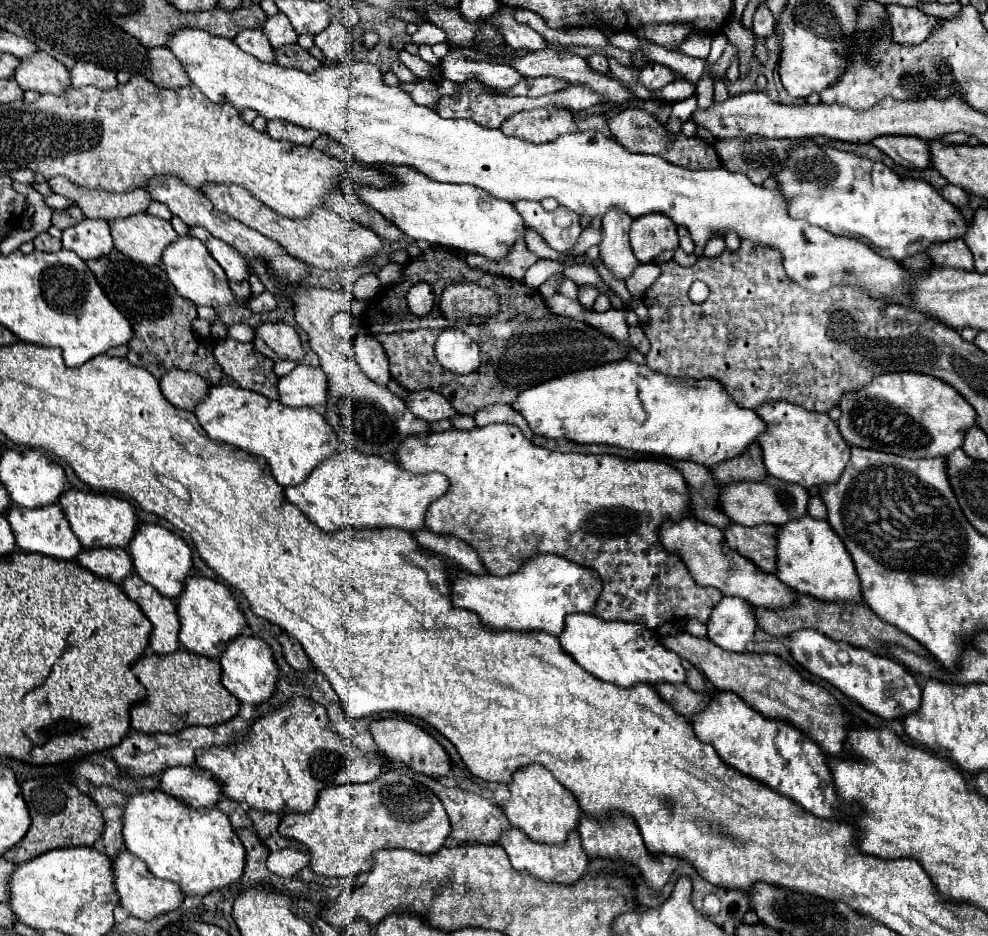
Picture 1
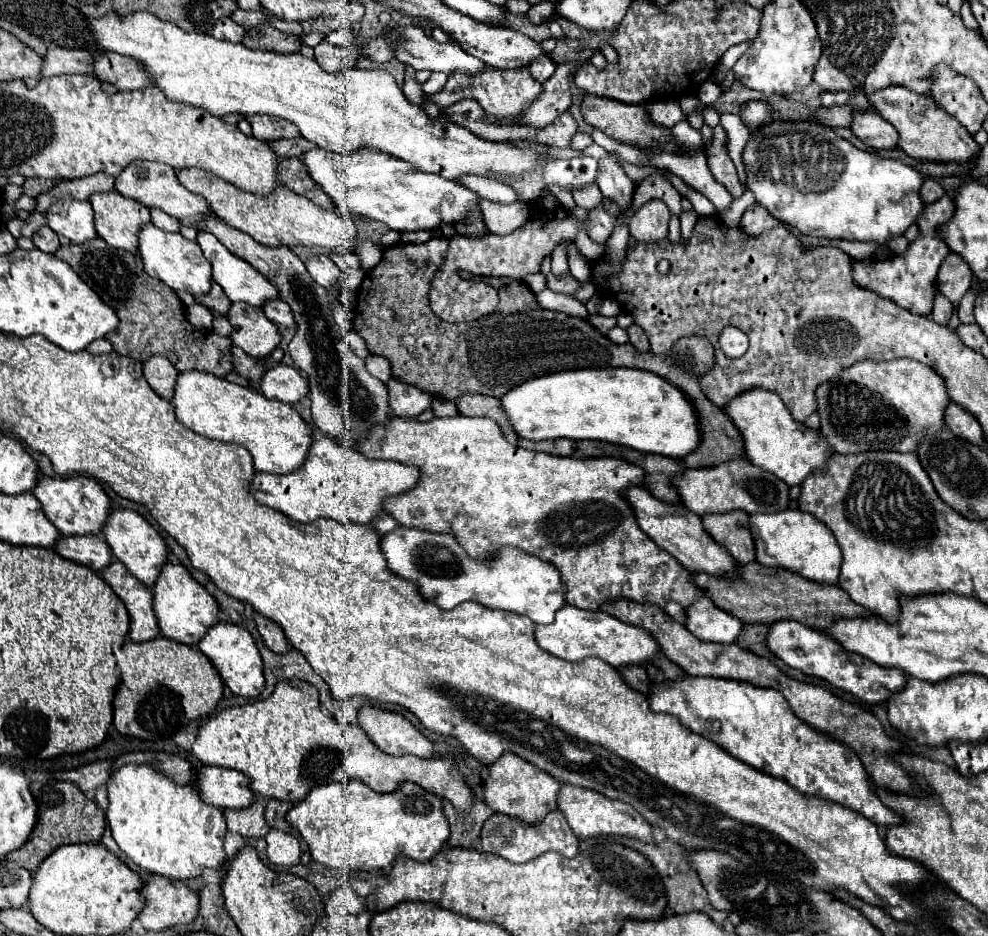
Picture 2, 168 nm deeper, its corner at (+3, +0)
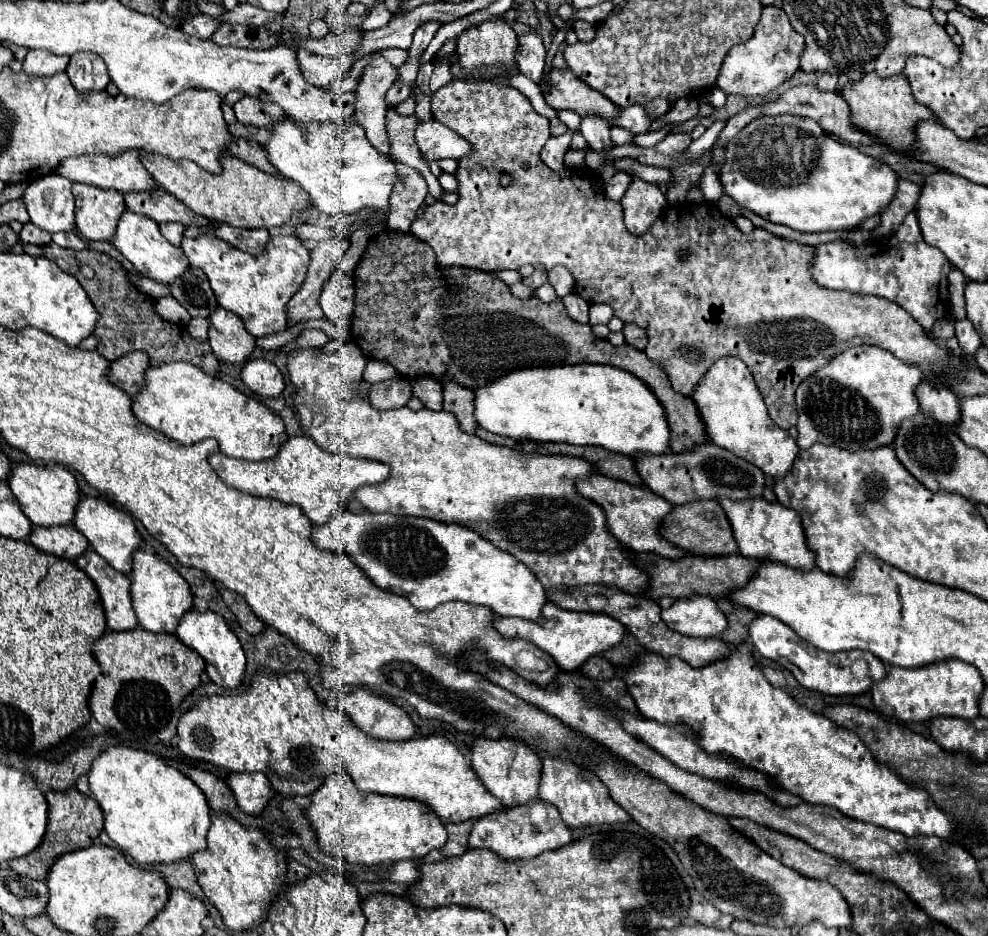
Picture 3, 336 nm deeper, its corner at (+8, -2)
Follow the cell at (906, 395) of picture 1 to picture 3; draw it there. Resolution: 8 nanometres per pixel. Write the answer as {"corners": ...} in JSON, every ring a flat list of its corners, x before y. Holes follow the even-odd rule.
{"corners":[[856,346,840,356,832,358,832,362,812,374,808,380,800,384,796,390,796,404,798,404,798,446,802,450,810,448,816,442,838,446,844,450,874,450,880,446,892,446,896,440,896,432,900,424,908,418,914,418,920,412,920,400,916,396,916,388,922,384,922,372,896,360,890,352,872,346]]}

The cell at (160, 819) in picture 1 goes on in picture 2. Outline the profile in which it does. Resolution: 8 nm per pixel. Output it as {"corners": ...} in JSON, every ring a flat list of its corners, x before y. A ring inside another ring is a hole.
{"corners":[[125,764,117,768,107,784,109,792,109,808,107,808,107,822,113,832,115,842,119,844,121,852,125,852,137,866,161,874,173,880,187,880,197,878,205,868,219,868,225,860,223,838,225,838,225,818,223,810,207,804,193,786,179,786,163,772,155,770,149,764]]}

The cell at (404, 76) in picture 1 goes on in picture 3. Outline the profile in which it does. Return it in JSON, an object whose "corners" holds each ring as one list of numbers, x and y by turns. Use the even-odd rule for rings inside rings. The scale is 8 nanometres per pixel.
{"corners":[[447,40,439,50,439,57,433,62,434,70,430,80,432,93,453,79,450,70,449,55,456,48,456,40]]}

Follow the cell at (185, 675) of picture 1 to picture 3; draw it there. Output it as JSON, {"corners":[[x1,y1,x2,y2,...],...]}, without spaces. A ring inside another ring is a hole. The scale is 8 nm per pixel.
{"corners":[[144,628,128,632,106,632,94,644,100,676,90,694,90,712,108,730,134,734,138,738,160,732,168,726,178,704,202,684,204,658,184,646,172,634,154,634]]}

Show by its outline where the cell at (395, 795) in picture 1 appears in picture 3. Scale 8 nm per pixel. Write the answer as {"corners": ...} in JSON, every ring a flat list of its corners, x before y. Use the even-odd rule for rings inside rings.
{"corners":[[330,774,324,784,310,794,310,806,304,808,304,814,316,832,320,850,356,866,396,864,402,860,418,862,446,842,442,820,428,804,414,798,360,792,348,774]]}

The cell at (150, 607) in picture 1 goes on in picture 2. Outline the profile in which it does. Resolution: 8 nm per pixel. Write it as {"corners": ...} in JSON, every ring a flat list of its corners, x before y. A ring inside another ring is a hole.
{"corners":[[113,560,109,566,105,566,101,576,121,598,121,602,129,612,129,618,131,618,129,638,133,642,153,640,159,634,159,628,151,606,153,604,151,588,139,582,137,578,133,578,133,574,129,574,119,560]]}

